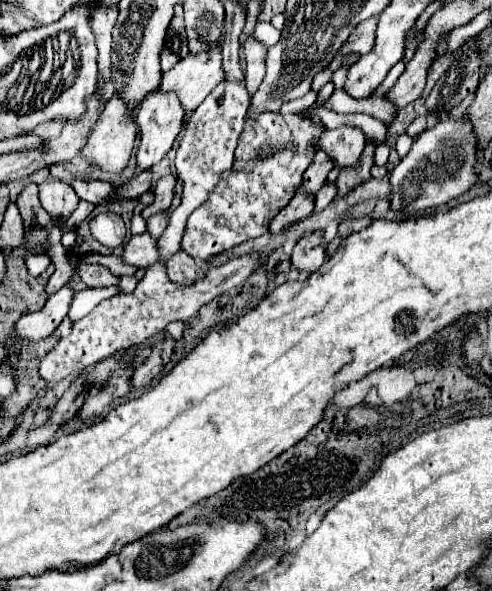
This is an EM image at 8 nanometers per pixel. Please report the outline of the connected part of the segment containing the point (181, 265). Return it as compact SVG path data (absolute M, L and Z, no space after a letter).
M184 251L176 253L176 257L172 257L172 261L168 261L168 277L170 281L178 283L178 285L192 285L198 279L198 273L204 273L200 269L200 265Z

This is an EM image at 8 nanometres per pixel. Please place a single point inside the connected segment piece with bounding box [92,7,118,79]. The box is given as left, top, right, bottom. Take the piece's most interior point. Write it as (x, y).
(102, 24)

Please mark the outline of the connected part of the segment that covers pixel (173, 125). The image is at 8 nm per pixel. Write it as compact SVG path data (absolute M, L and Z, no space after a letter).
M158 91L158 93L144 97L144 101L136 113L136 123L140 127L140 147L136 151L138 173L140 173L140 171L152 167L154 163L162 161L166 157L166 153L172 149L172 145L184 125L184 111L180 109L180 101L176 101L176 95L164 95Z

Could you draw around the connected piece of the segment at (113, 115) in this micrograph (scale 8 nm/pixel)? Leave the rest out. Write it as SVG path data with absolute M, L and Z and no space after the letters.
M112 97L104 111L100 113L96 125L92 127L88 139L86 139L86 145L80 149L80 155L92 165L92 167L98 167L106 173L114 173L114 175L120 175L126 167L128 167L128 161L130 161L130 155L132 155L132 147L134 147L134 139L136 139L136 127L134 127L134 117L128 113L128 107L118 99L118 97Z

